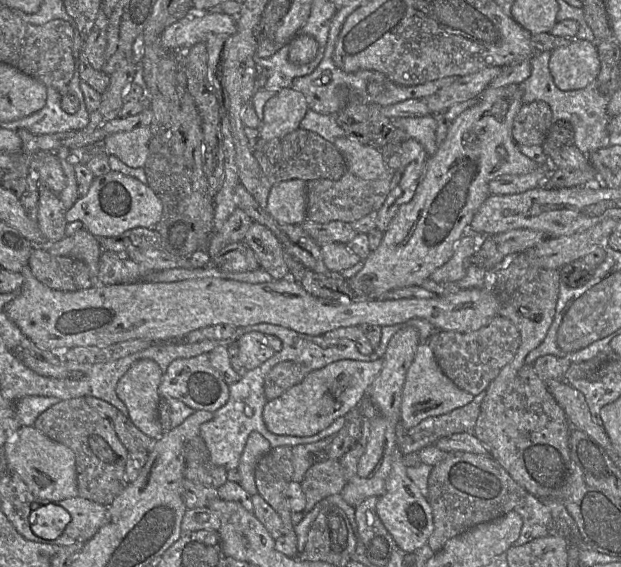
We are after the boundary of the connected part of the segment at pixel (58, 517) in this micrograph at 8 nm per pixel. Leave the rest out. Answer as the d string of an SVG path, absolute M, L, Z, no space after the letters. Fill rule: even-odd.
M56 503L41 504L29 516L32 531L46 540L60 537L70 521L70 513Z

